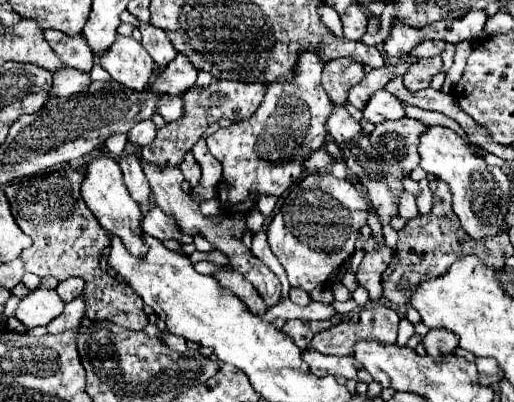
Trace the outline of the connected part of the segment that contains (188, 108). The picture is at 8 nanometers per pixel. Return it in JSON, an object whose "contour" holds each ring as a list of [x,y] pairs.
{"contour":[[[215,79],[215,91],[189,89],[185,93],[181,93],[181,99],[185,103],[183,117],[173,123],[167,123],[163,129],[157,129],[157,137],[153,139],[153,143],[141,147],[141,157],[159,167],[179,167],[185,153],[201,139],[201,135],[205,133],[205,129],[211,123],[217,123],[223,117],[233,123],[247,121],[257,111],[263,97],[265,97],[263,83],[245,85],[245,83],[237,83],[237,81],[217,81]]]}

